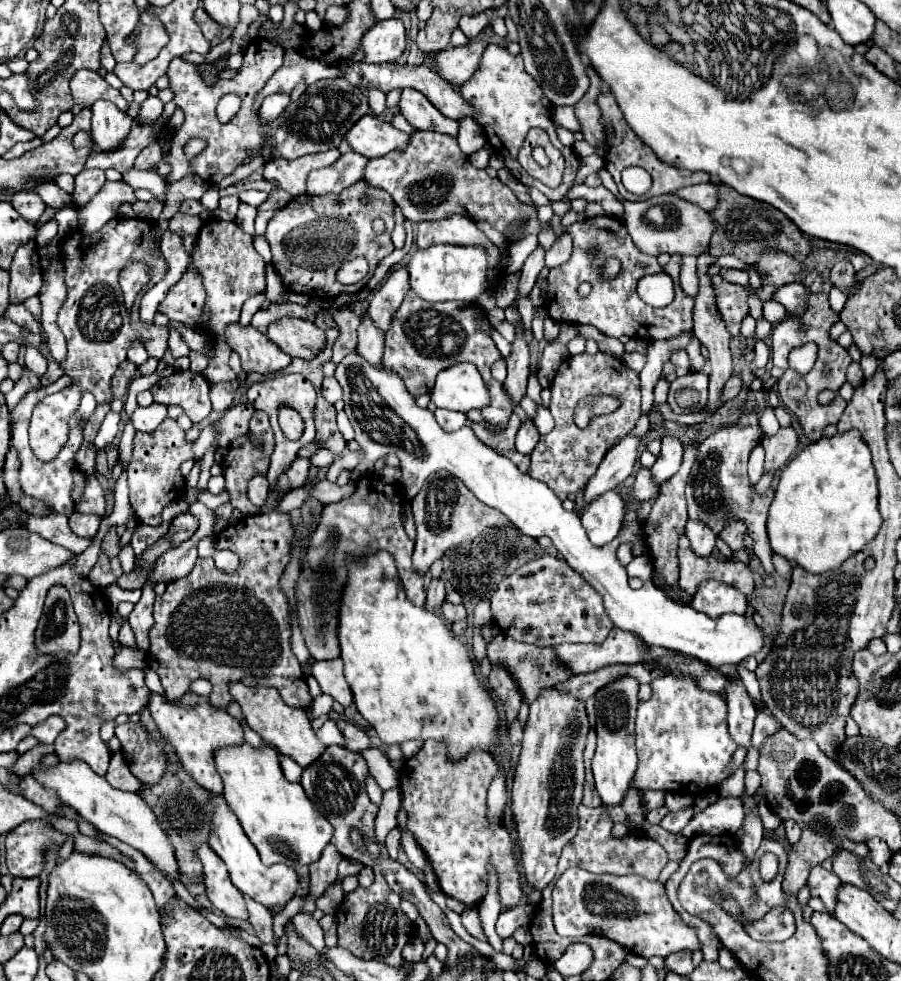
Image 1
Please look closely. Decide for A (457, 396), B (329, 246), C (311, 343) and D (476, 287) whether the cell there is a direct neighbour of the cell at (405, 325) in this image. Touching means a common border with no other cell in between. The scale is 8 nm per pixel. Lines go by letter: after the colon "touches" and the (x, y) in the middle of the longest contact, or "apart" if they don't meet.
A: touches (436, 377)
B: apart
C: apart
D: touches (439, 301)

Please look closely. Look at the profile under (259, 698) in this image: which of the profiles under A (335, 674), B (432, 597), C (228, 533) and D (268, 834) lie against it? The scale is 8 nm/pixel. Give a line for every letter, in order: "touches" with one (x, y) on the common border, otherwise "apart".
A: apart
B: apart
C: touches (261, 685)
D: touches (272, 746)

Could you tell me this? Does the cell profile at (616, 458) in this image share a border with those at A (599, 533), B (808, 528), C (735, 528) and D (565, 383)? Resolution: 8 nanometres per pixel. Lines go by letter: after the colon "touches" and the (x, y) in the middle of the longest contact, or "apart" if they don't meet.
A: touches (599, 496)
B: apart
C: apart
D: touches (596, 469)

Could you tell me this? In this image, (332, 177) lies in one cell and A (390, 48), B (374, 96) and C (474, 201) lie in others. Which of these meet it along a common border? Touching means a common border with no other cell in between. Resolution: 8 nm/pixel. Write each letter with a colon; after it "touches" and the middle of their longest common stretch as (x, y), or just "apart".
A: apart
B: apart
C: touches (365, 168)

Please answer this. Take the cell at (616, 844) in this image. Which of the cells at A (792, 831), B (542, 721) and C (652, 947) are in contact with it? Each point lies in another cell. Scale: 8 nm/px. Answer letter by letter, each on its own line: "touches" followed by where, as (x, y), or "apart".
A: apart
B: touches (569, 840)
C: touches (607, 873)

